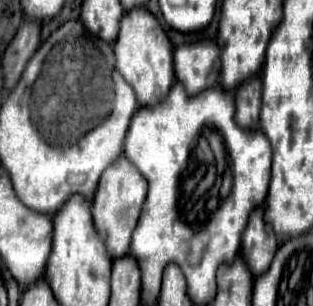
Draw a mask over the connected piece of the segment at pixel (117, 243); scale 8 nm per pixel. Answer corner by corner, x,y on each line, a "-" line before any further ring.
126,155
118,157
118,161
114,161
114,165
110,165
106,173
102,173
102,181
98,183
98,193
94,195
92,201
92,215
98,233
106,241
106,249
114,259
126,255
130,249
130,237
138,223
140,209
146,201
146,189
148,189
146,179
142,177
142,173
138,173
138,169
134,169
134,165
130,165

